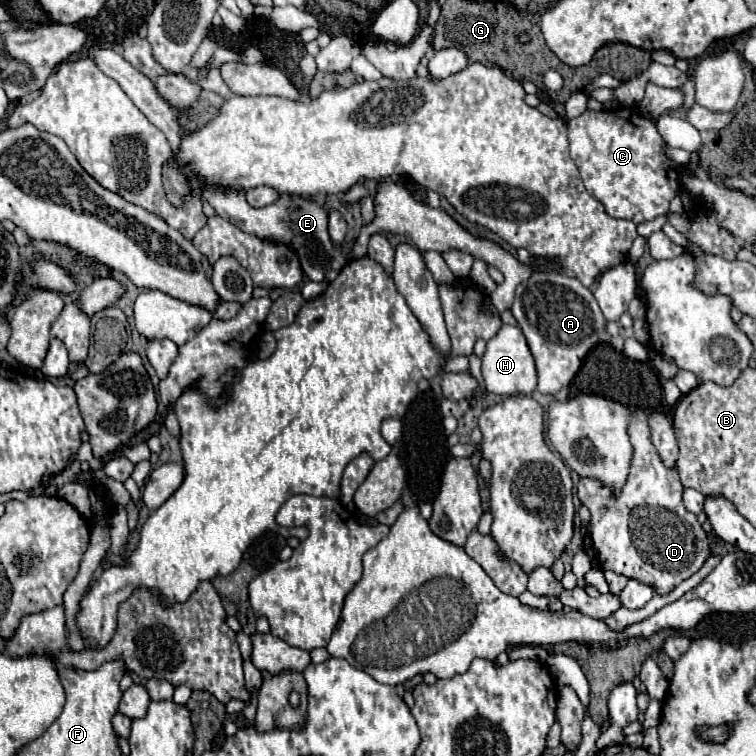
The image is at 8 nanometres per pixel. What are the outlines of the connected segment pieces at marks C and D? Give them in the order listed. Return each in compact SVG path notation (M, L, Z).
M586 110L582 116L568 120L568 140L570 156L580 170L586 190L606 208L612 218L624 218L634 224L652 220L660 214L666 214L670 200L682 190L682 166L664 156L664 142L656 130L656 124L644 116L636 116L636 110Z
M638 412L634 416L628 432L630 432L630 442L634 446L634 458L632 458L628 482L622 488L620 496L614 498L612 492L608 488L602 488L596 480L582 478L578 484L578 498L592 514L592 546L596 548L596 556L600 560L602 570L612 570L628 578L634 578L642 584L648 584L654 588L656 594L668 594L670 590L674 590L674 586L678 586L694 572L698 572L698 568L710 556L710 542L706 532L700 528L696 516L688 512L682 504L684 486L678 478L676 468L666 468L658 452L654 450L644 412Z

